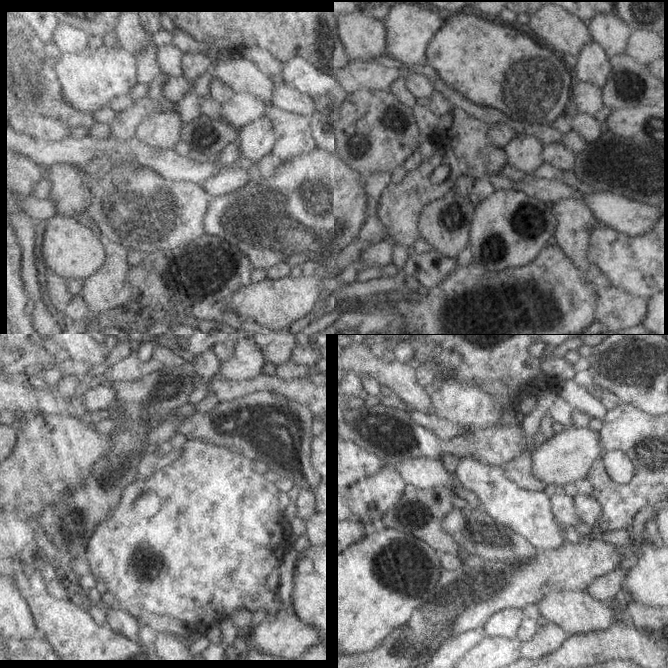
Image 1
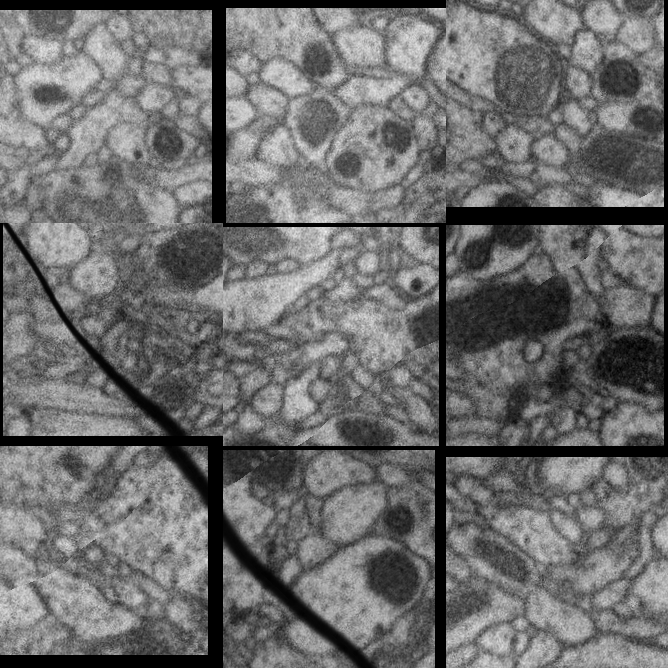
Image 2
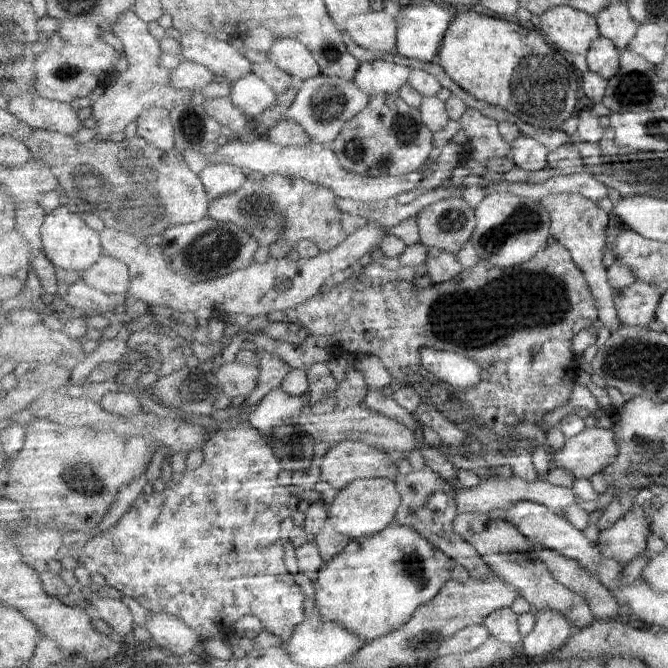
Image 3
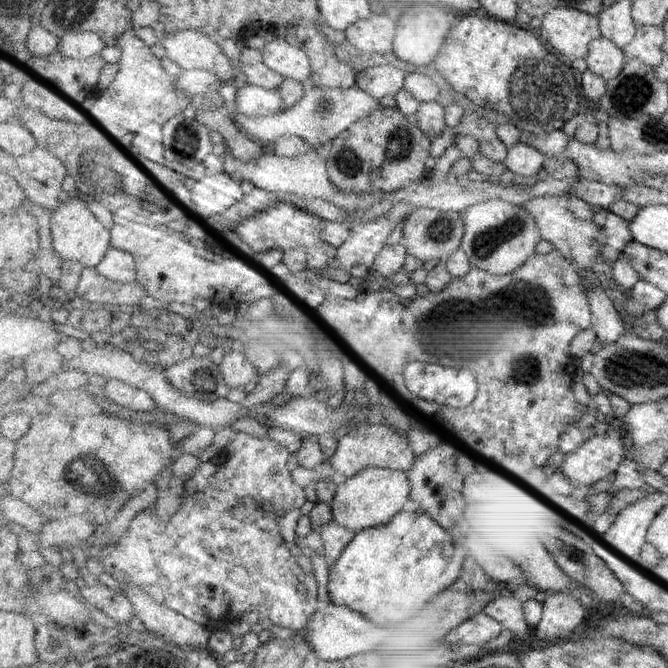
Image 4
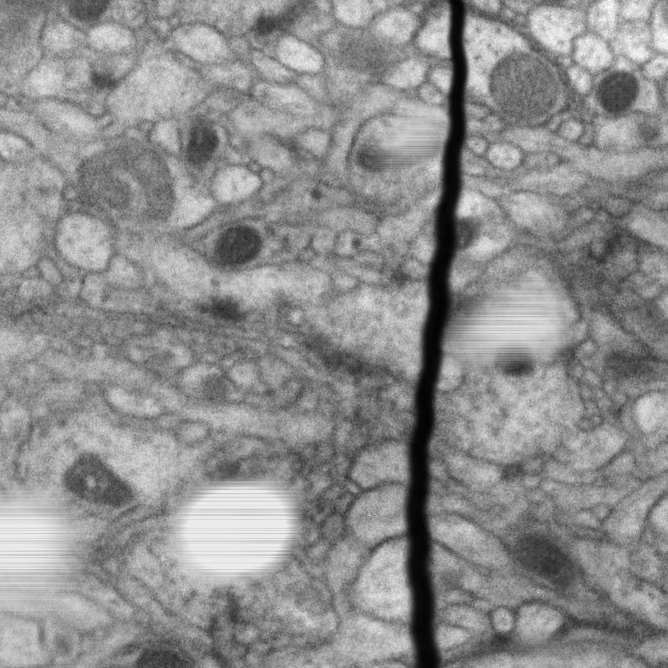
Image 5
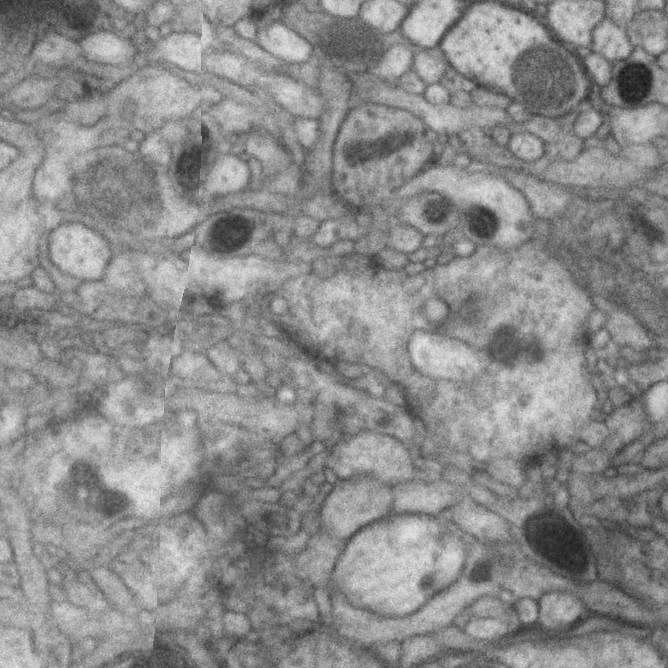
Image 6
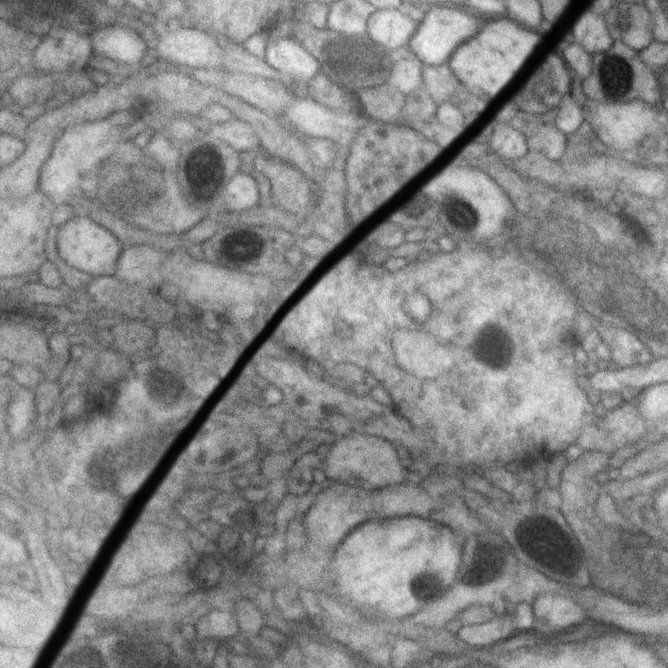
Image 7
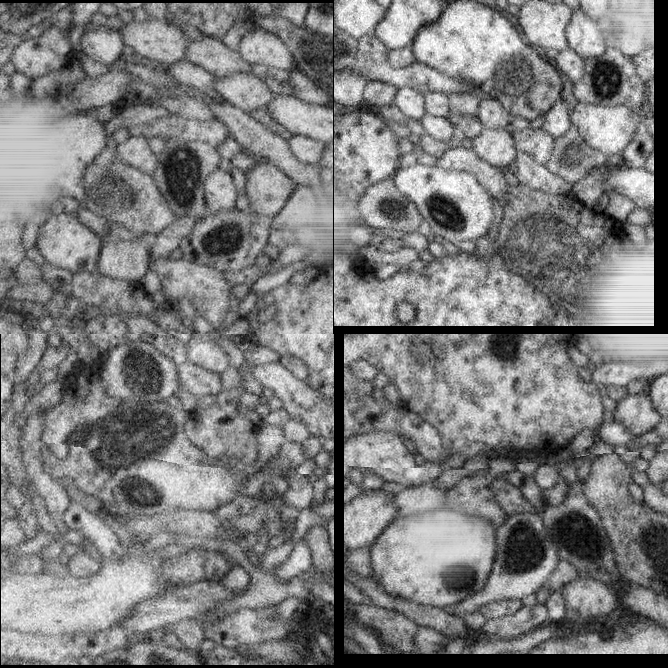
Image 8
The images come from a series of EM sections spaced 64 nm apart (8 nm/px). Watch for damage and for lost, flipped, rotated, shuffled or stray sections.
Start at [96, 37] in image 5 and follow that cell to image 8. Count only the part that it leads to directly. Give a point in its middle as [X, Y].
[106, 46]

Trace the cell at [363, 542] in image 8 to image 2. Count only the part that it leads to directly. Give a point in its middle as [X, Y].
[349, 516]

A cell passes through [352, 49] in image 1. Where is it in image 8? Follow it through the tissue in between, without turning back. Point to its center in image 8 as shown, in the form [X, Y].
[358, 14]

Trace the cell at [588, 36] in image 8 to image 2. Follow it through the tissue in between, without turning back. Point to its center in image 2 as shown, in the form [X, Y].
[588, 52]

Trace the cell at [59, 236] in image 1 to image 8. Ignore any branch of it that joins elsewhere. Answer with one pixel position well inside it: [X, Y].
[64, 241]

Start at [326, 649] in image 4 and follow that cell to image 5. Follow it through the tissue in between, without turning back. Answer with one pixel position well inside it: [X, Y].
[362, 638]

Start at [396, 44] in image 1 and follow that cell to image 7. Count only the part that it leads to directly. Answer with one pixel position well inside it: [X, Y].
[442, 30]

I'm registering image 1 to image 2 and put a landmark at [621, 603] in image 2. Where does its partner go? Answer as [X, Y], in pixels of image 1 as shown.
[626, 591]

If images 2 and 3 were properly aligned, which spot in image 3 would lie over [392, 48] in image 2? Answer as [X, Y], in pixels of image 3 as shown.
[399, 34]

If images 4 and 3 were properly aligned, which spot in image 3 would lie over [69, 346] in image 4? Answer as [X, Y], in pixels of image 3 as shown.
[64, 353]

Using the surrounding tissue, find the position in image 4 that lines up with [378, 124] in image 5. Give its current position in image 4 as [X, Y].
[357, 130]

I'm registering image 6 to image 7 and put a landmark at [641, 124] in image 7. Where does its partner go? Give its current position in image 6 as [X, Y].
[657, 126]

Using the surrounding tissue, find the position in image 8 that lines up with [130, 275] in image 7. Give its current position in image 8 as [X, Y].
[108, 272]

